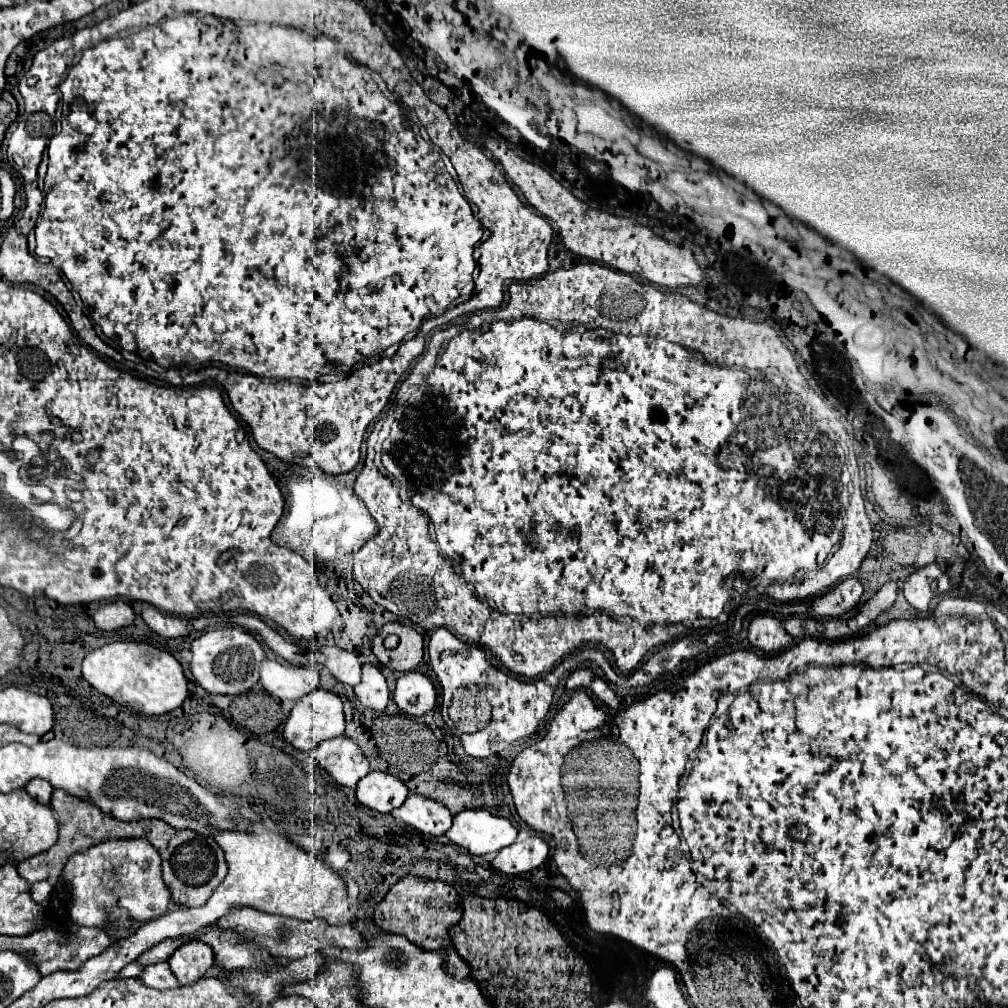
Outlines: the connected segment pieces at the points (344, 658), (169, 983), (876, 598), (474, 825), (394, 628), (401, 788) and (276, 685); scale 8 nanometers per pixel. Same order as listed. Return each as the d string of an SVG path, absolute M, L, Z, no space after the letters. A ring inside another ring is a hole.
M336 646L320 648L320 664L324 664L332 672L332 676L346 686L354 688L360 680L362 666L352 652L344 652Z
M158 962L158 964L146 966L142 970L142 974L138 976L138 980L150 988L156 988L156 990L166 990L166 988L178 986L176 976L168 968L168 962Z
M888 582L886 588L882 588L880 592L876 592L876 594L860 608L860 612L850 620L852 632L858 632L858 630L862 630L864 626L868 626L870 622L874 622L882 612L886 612L886 610L896 602L896 596L898 596L896 584L894 584L894 582Z
M462 810L454 816L446 836L472 856L488 856L510 846L518 830L506 818L492 816L488 810Z
M390 622L376 634L376 638L372 642L372 652L376 654L380 664L388 666L390 670L408 672L408 670L414 670L422 662L422 656L424 656L422 644L424 644L424 640L416 630L412 630L404 624L398 624L398 622ZM388 634L396 634L400 638L400 644L396 650L386 650L382 646L384 638Z
M370 772L356 786L356 798L364 808L380 814L388 814L400 804L404 804L408 788L396 776L386 772Z
M264 660L260 664L260 684L274 700L298 700L318 688L318 672L312 666L292 666L288 662Z

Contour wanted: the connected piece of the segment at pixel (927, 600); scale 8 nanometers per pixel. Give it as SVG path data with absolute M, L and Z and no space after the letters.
M928 564L920 570L916 570L902 586L902 592L906 596L906 600L920 612L928 612L930 604L934 600L940 600L944 596L948 596L950 592L950 580L948 576L936 566L936 564Z

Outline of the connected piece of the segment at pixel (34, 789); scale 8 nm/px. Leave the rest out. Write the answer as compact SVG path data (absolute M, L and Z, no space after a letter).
M30 780L30 784L26 784L26 792L40 804L50 804L50 796L54 788L46 780Z

